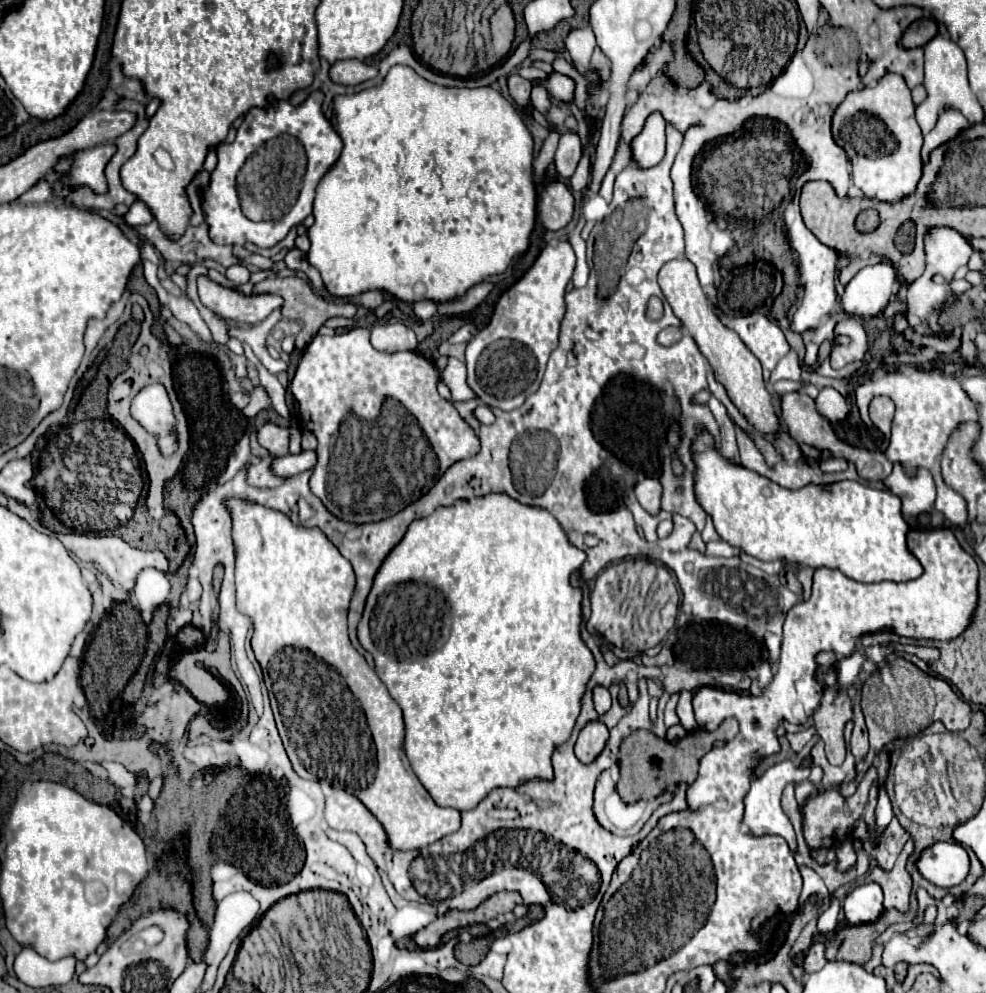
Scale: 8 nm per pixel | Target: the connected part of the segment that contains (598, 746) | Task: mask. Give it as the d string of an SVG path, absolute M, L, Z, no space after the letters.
M591 721L587 723L579 737L577 737L577 743L575 743L575 755L581 763L591 763L595 761L601 751L605 749L607 745L607 739L609 739L609 729L605 723L601 721Z

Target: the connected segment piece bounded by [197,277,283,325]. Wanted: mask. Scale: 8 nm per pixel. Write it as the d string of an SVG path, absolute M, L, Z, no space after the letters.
M209 277L197 279L201 303L223 319L257 325L261 323L273 309L283 305L283 299L277 295L251 295L245 297L235 289L227 289L211 281Z

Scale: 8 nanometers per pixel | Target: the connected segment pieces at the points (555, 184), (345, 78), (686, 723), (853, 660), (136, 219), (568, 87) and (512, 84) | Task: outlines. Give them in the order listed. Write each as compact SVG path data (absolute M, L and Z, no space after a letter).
M547 181L539 187L539 223L549 231L559 231L567 227L575 213L575 199L567 185L561 181Z
M357 59L337 61L329 69L331 81L339 83L339 85L359 85L367 79L373 79L375 75L377 75L375 65L365 65L363 61L357 61Z
M681 691L681 697L679 697L679 703L677 703L677 715L681 719L681 725L687 729L687 731L695 731L699 725L693 717L693 707L691 707L691 699L693 699L693 693L691 691Z
M853 651L853 655L849 655L843 661L837 661L837 677L839 677L839 689L847 689L849 685L853 685L855 675L861 671L865 661L865 653L861 651Z
M135 201L135 203L129 207L129 213L125 215L125 221L127 221L131 227L141 227L141 225L147 225L147 223L153 221L153 213L147 209L145 203Z
M551 73L549 81L547 81L547 89L549 89L549 93L553 95L555 101L569 103L573 99L573 81L565 75Z
M511 75L509 77L509 93L513 95L513 99L521 107L527 107L529 105L529 95L531 95L531 83L527 79L523 79L521 75Z

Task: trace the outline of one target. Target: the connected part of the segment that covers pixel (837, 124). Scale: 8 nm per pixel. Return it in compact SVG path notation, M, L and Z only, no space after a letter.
M889 73L883 79L879 79L873 89L865 87L861 91L849 93L833 115L833 137L847 151L847 157L853 165L853 185L859 187L865 197L883 203L895 203L901 201L903 197L909 197L917 189L923 167L921 161L923 135L915 121L915 105L911 99L911 91L901 75Z

